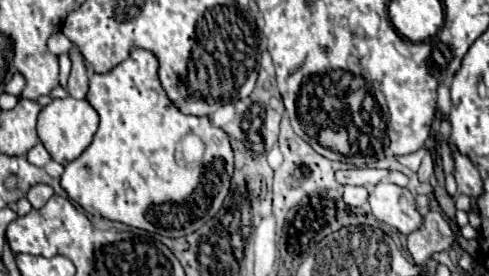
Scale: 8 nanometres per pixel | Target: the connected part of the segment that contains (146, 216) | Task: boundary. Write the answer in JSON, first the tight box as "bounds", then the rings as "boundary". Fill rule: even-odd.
{"bounds":[60,49,234,237],"boundary":[[[134,49],[128,61],[122,61],[108,75],[92,75],[88,89],[88,103],[100,115],[100,127],[90,147],[72,163],[66,165],[60,177],[62,189],[68,197],[82,205],[90,215],[100,215],[110,221],[120,221],[130,227],[158,233],[164,237],[184,237],[200,229],[210,221],[222,207],[224,197],[230,189],[230,177],[234,169],[232,149],[228,135],[214,127],[206,117],[192,117],[180,113],[166,97],[156,77],[156,57],[146,49]],[[190,137],[198,137],[204,143],[204,151],[198,155],[190,153]]]}

